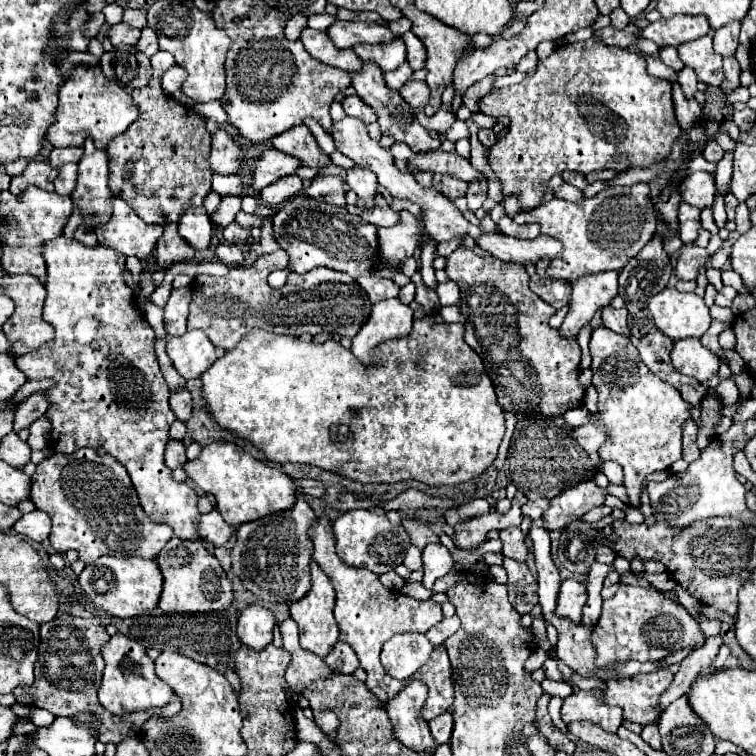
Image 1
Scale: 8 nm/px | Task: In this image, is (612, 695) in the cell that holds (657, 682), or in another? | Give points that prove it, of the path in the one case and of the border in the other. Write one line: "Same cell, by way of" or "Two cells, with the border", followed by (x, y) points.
Same cell, by way of (637, 691)

